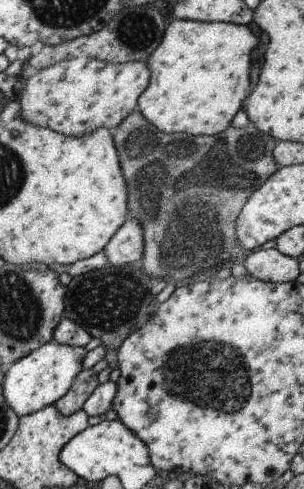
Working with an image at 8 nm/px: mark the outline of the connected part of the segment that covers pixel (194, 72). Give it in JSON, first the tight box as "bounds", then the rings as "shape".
{"bounds":[136,19,259,136],"shape":[[[177,19],[164,29],[159,45],[147,57],[149,79],[136,109],[166,134],[214,136],[221,133],[249,95],[251,51],[259,39],[247,25]]]}

